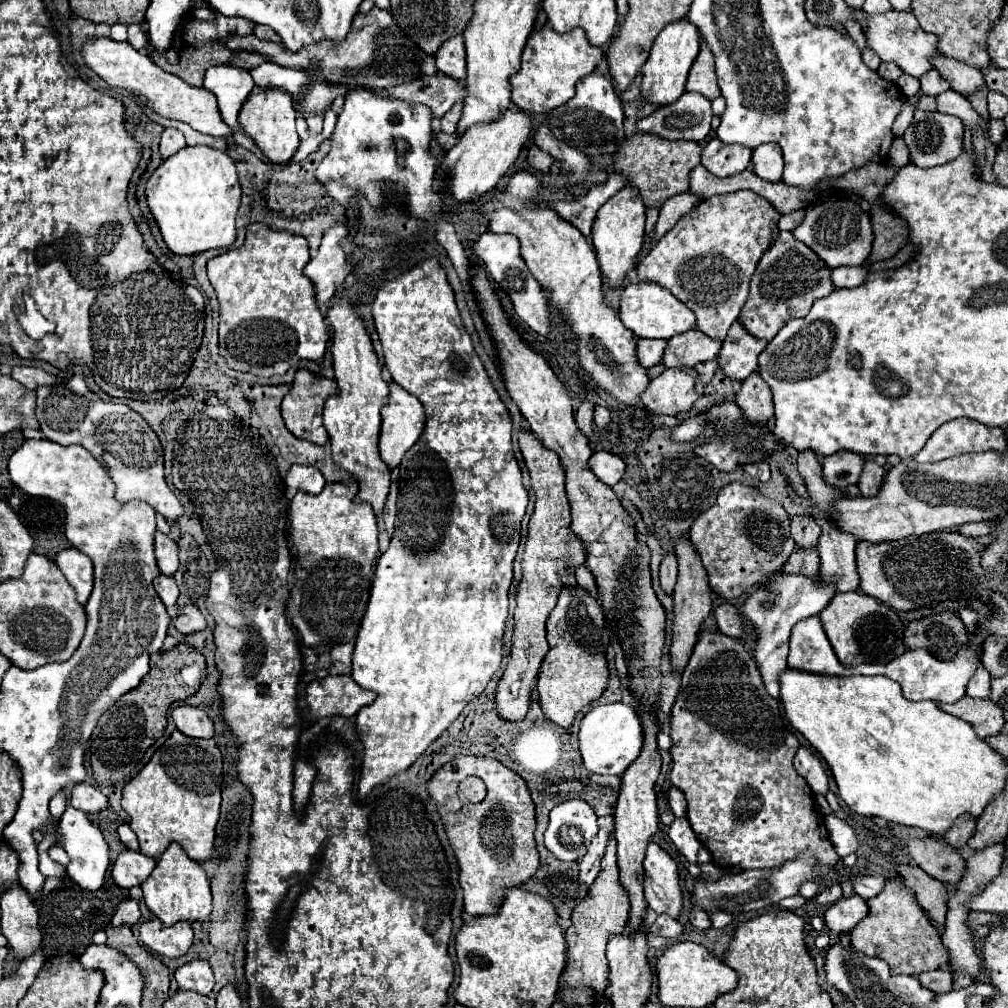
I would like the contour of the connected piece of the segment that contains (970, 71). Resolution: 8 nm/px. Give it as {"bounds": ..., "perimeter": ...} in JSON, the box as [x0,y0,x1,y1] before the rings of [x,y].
{"bounds":[931,56,985,96],"perimeter":[[[937,56],[937,58],[931,58],[931,64],[951,84],[951,88],[963,96],[973,94],[973,90],[979,90],[985,82],[981,70],[973,68],[965,62],[945,58],[945,56]]]}

